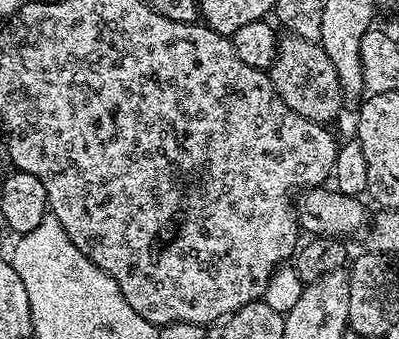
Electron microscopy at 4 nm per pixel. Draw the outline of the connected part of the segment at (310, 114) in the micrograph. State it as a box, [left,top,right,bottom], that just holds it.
[268,36,344,123]

